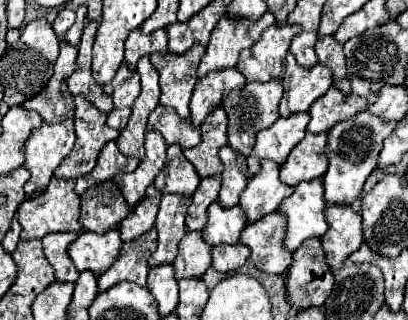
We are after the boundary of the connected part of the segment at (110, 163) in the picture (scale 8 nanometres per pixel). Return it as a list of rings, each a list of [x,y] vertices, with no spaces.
[[[108,141],[100,155],[98,155],[98,163],[96,167],[88,173],[88,175],[82,175],[76,179],[76,193],[82,195],[90,185],[96,185],[96,183],[104,183],[108,179],[112,179],[114,175],[118,173],[130,173],[138,167],[138,161],[134,157],[126,157],[122,153],[118,153],[118,147],[114,141]]]

